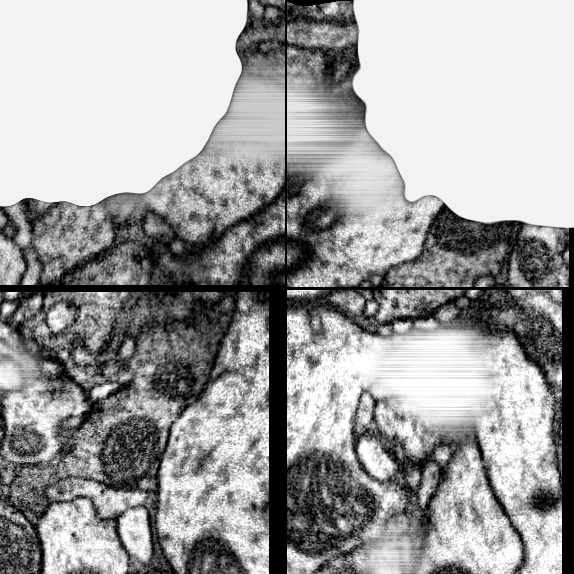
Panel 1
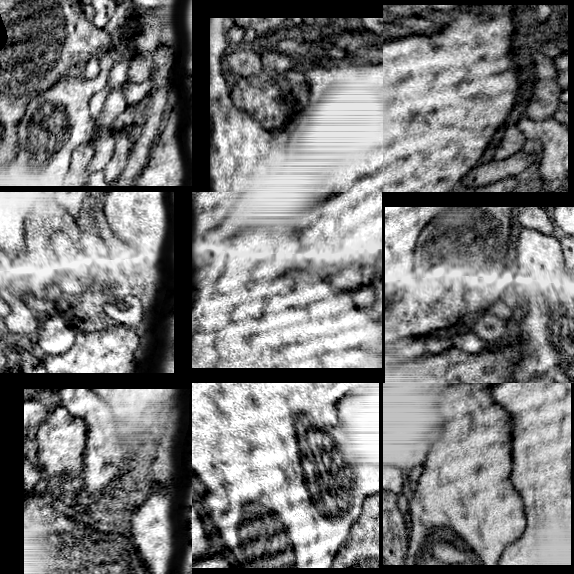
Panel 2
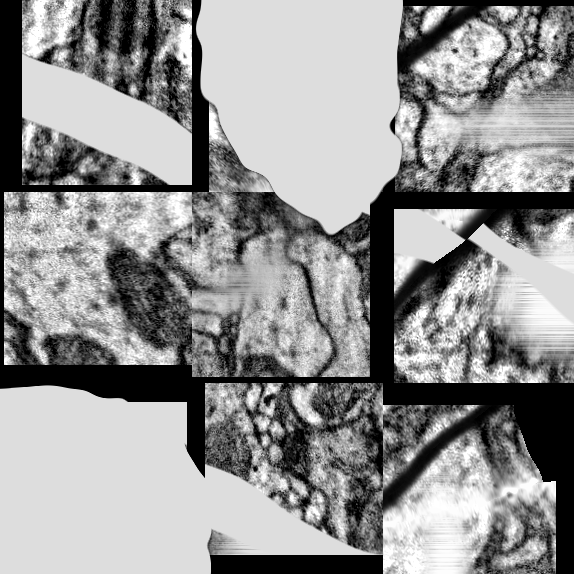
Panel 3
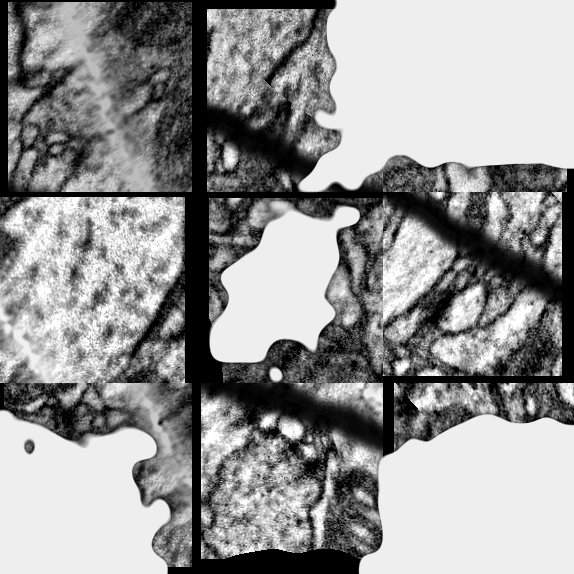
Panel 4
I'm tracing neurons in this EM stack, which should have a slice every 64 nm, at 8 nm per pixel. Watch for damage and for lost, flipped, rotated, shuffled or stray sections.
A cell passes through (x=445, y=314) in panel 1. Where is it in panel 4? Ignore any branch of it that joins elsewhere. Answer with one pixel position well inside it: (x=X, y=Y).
(x=134, y=101)

